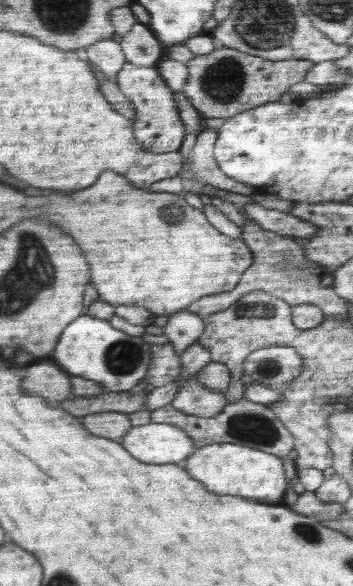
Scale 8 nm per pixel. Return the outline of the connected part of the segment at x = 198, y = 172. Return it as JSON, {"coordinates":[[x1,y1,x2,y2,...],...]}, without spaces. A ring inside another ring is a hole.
{"coordinates":[[205,128,197,134,196,143,190,152,192,163,192,176,189,179,199,181,203,185,213,185,218,189,241,193,242,195,254,195,260,193,260,189,251,185,243,184,228,177,219,167,214,157,214,146,217,135,216,128]]}

